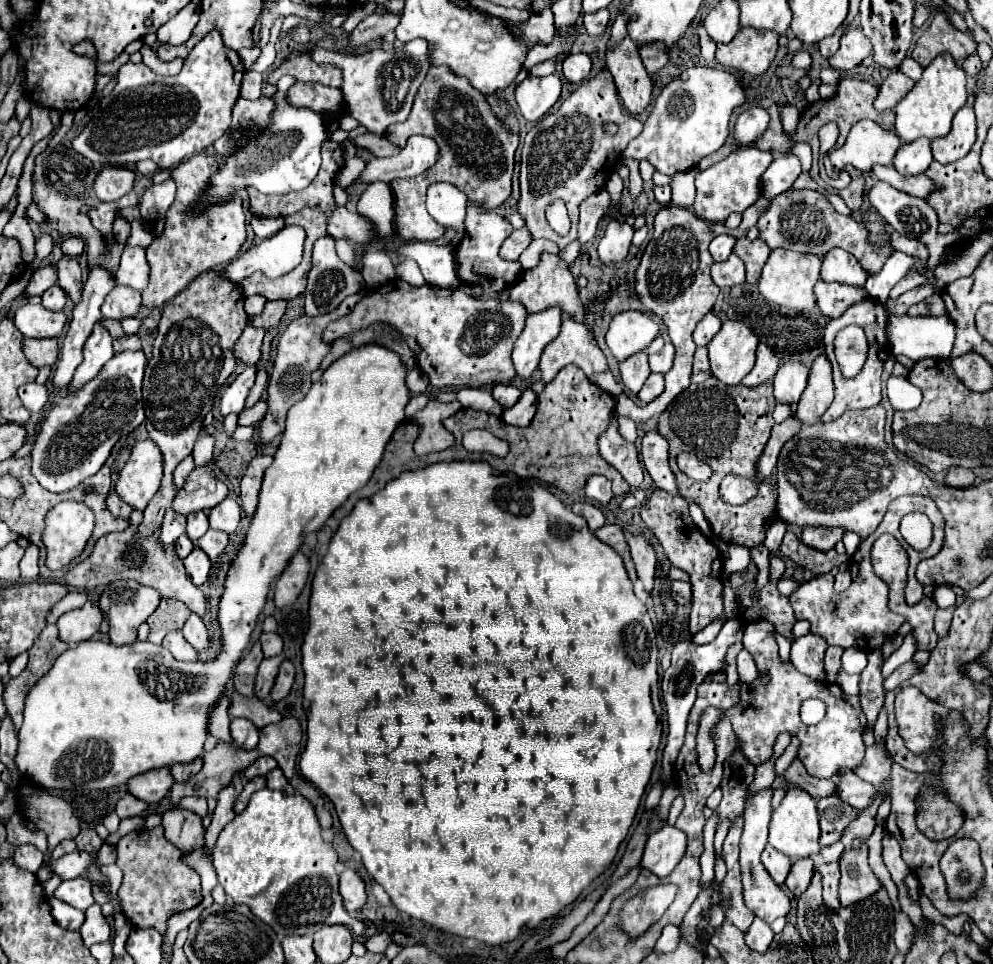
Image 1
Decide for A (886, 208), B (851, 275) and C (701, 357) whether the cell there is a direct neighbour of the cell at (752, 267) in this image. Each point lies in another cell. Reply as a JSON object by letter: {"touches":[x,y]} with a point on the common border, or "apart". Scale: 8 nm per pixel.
{"A":"apart","B":"apart","C":"apart"}

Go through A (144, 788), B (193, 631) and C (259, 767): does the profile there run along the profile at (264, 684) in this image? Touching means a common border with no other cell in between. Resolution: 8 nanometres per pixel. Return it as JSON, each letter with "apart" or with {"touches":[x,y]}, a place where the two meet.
{"A":"apart","B":"apart","C":"apart"}

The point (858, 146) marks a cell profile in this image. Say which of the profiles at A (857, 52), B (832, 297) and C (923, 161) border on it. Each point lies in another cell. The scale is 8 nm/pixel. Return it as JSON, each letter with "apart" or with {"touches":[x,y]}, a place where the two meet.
{"A":"apart","B":"apart","C":{"touches":[895,154]}}

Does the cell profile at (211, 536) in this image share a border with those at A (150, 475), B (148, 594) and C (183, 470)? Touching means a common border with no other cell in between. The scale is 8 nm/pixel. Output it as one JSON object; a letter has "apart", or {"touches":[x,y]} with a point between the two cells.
{"A":"apart","B":"apart","C":"apart"}

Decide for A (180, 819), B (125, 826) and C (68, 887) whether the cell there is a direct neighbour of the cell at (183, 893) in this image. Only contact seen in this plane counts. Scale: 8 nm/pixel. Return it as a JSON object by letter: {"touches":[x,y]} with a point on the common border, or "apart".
{"A":{"touches":[170,841]},"B":{"touches":[128,833]},"C":"apart"}

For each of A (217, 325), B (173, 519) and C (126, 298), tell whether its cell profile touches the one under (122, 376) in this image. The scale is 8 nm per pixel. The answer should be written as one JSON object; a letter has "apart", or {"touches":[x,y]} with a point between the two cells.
{"A":{"touches":[142,393]},"B":"apart","C":"apart"}

